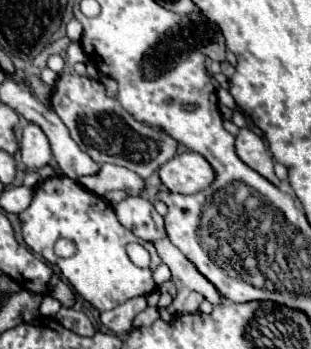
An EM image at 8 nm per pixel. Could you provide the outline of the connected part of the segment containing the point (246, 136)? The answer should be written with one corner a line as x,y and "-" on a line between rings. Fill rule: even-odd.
240,129
240,133
236,135
236,153
256,173
266,177
270,183
280,185
278,177
274,175
272,157
268,155
264,141
258,135
254,135
250,129

